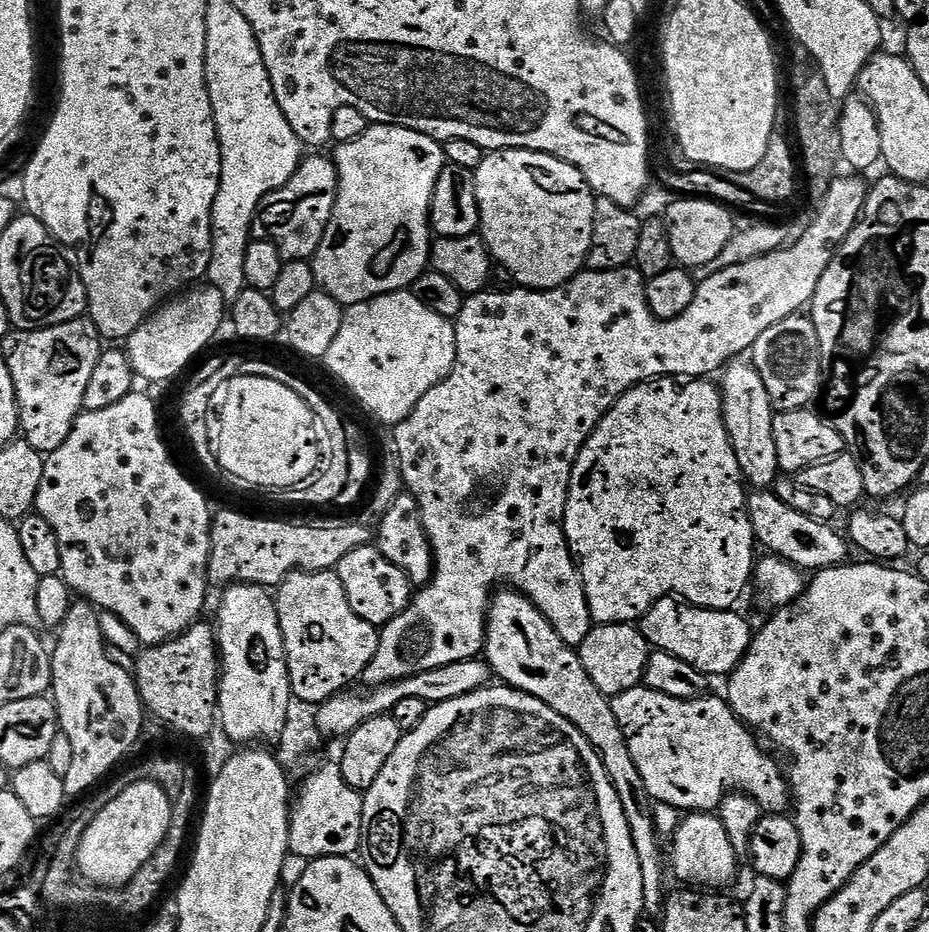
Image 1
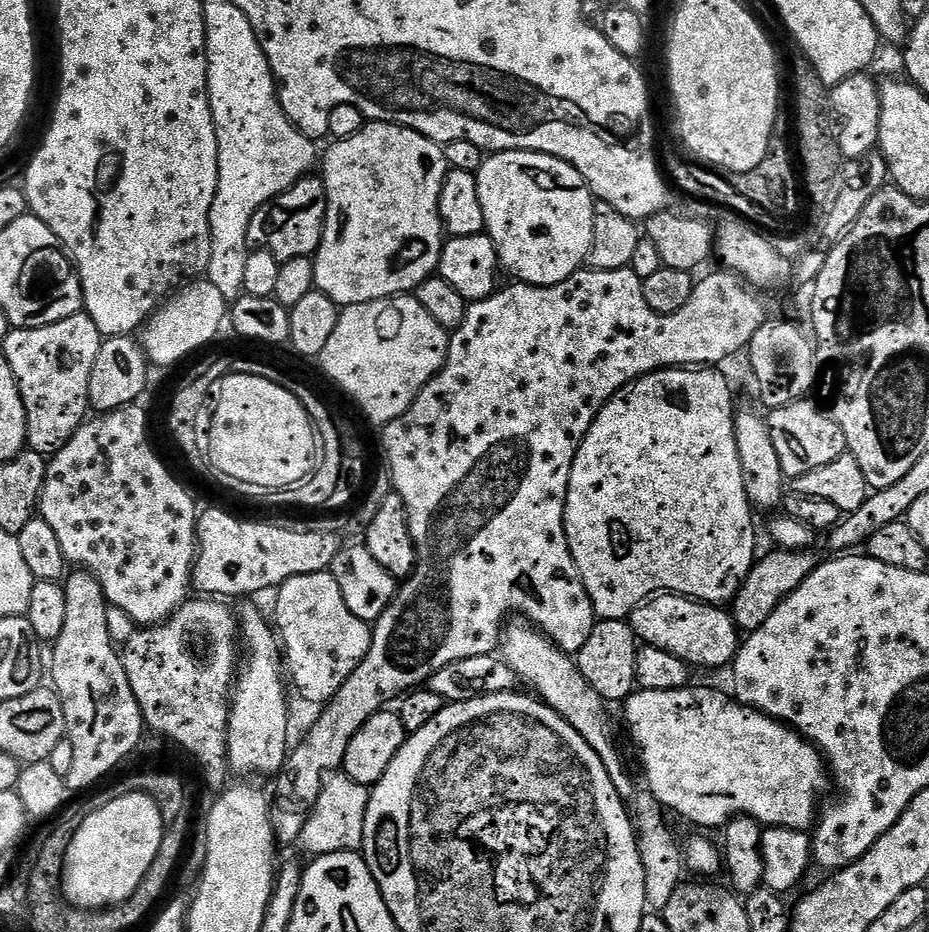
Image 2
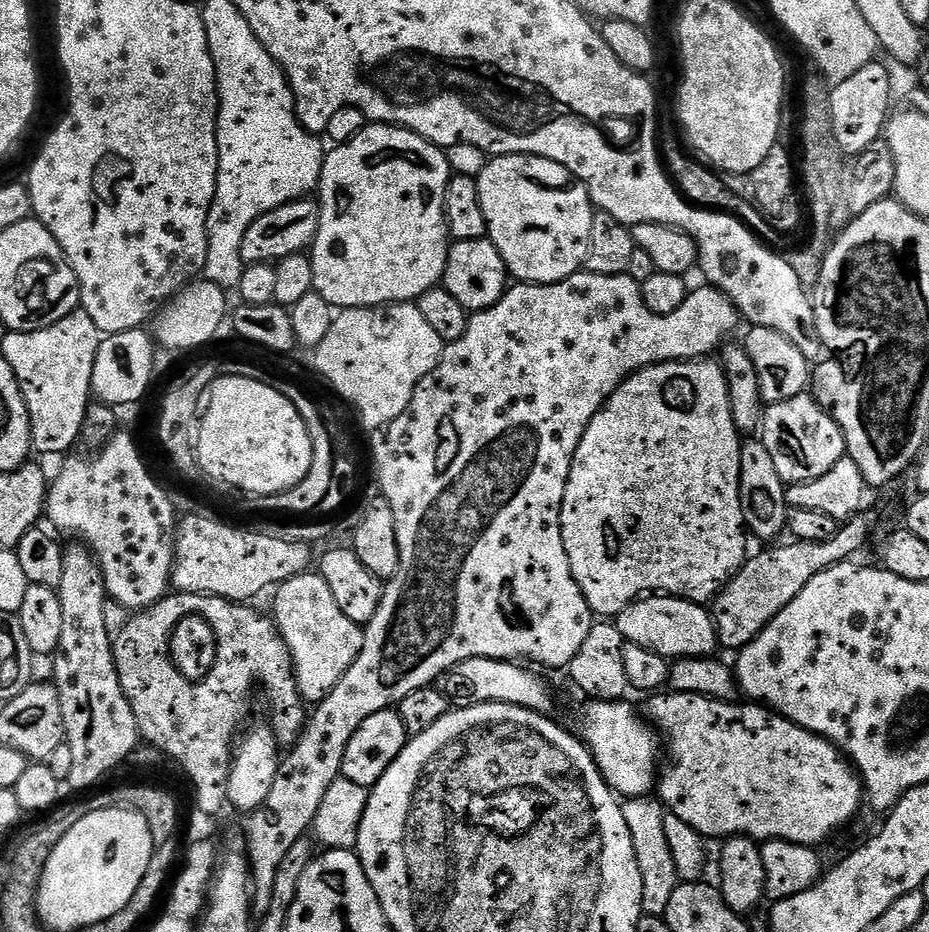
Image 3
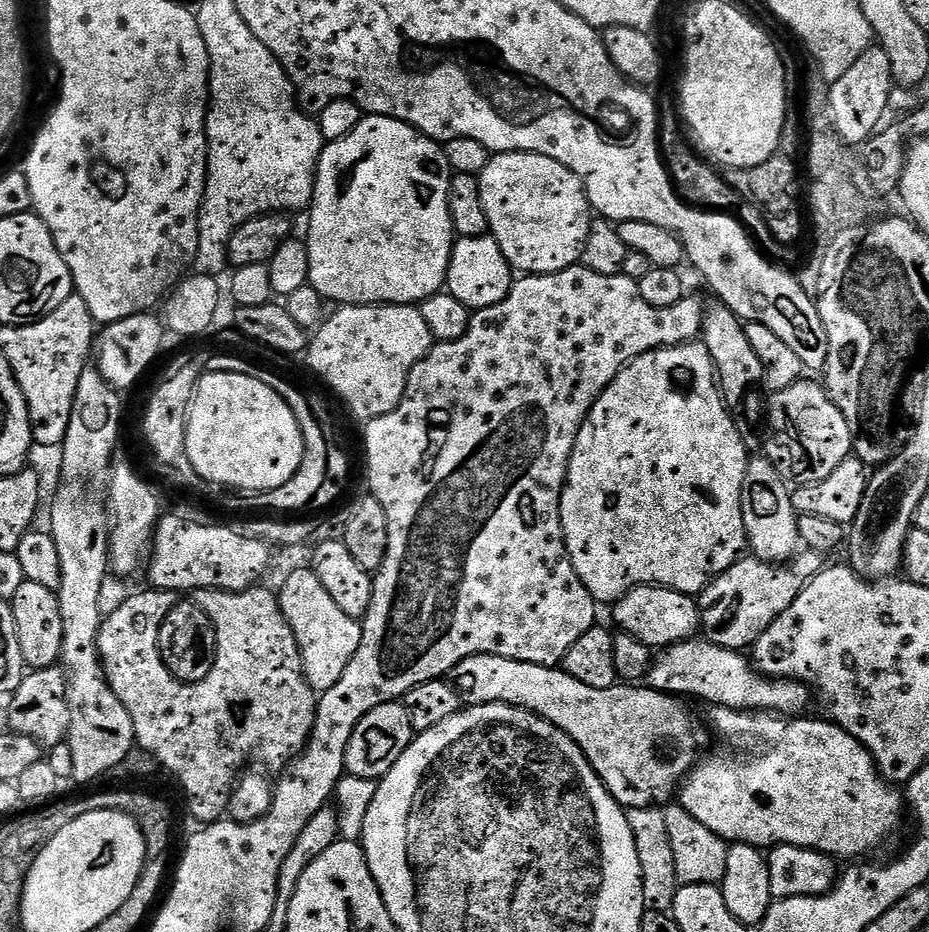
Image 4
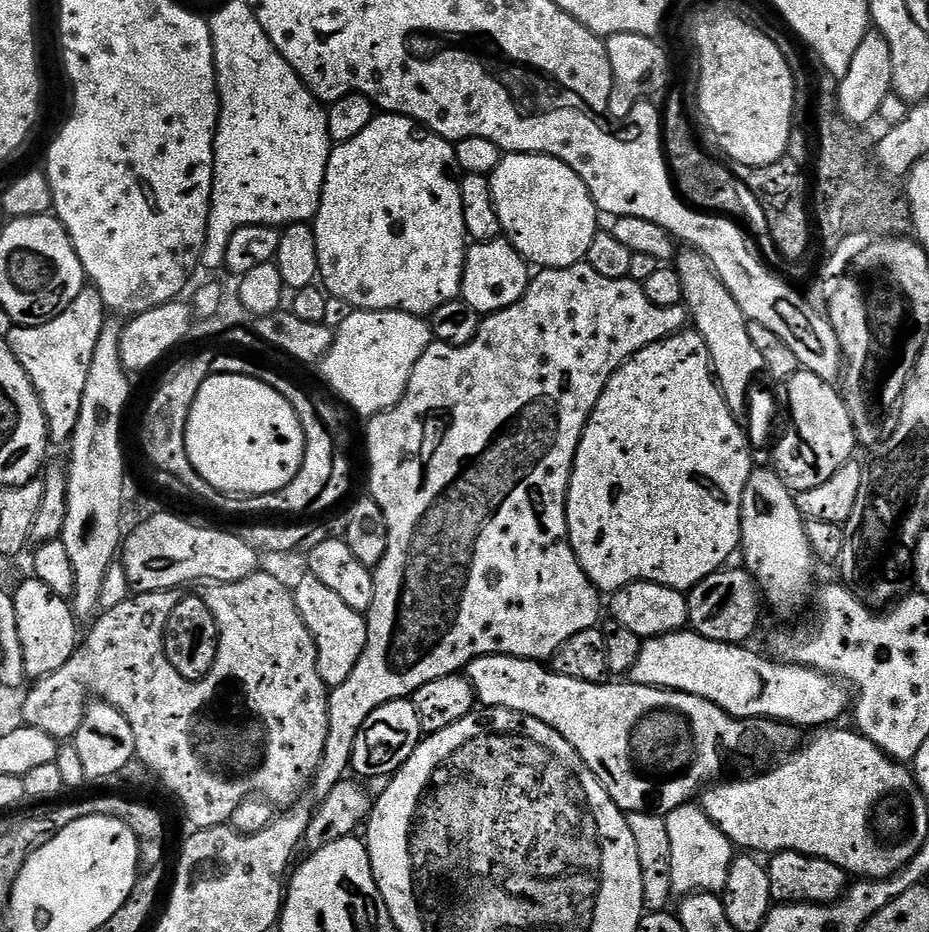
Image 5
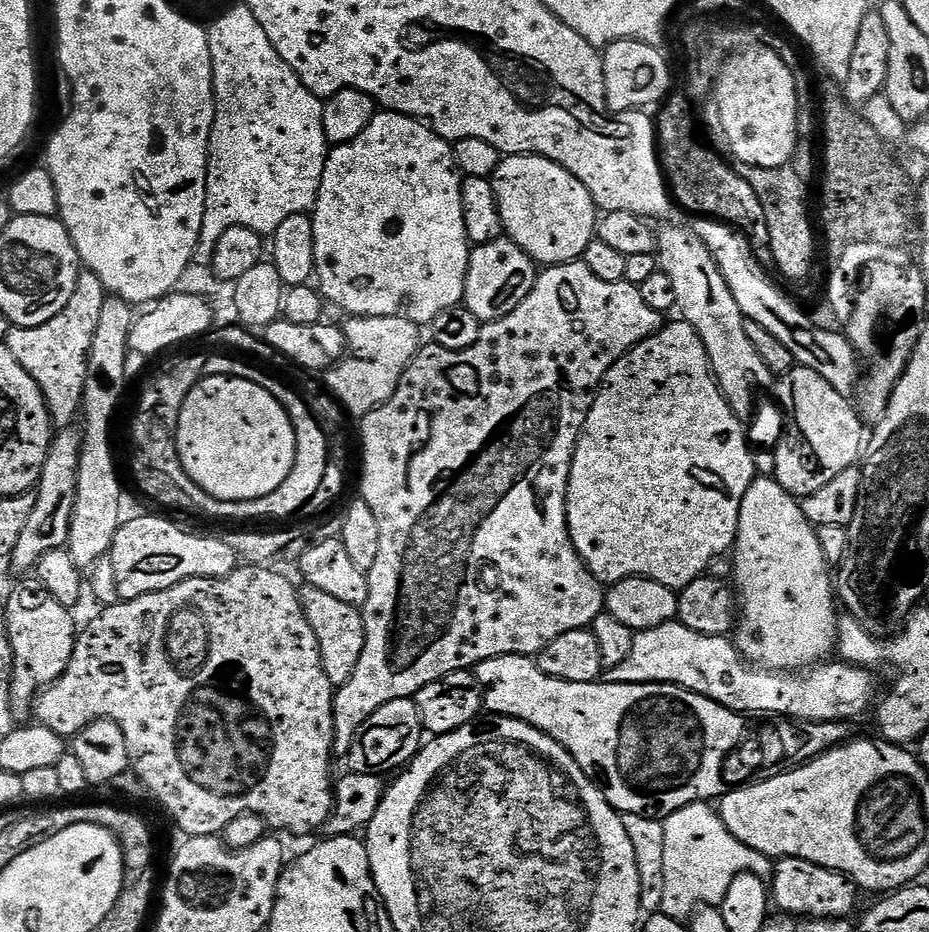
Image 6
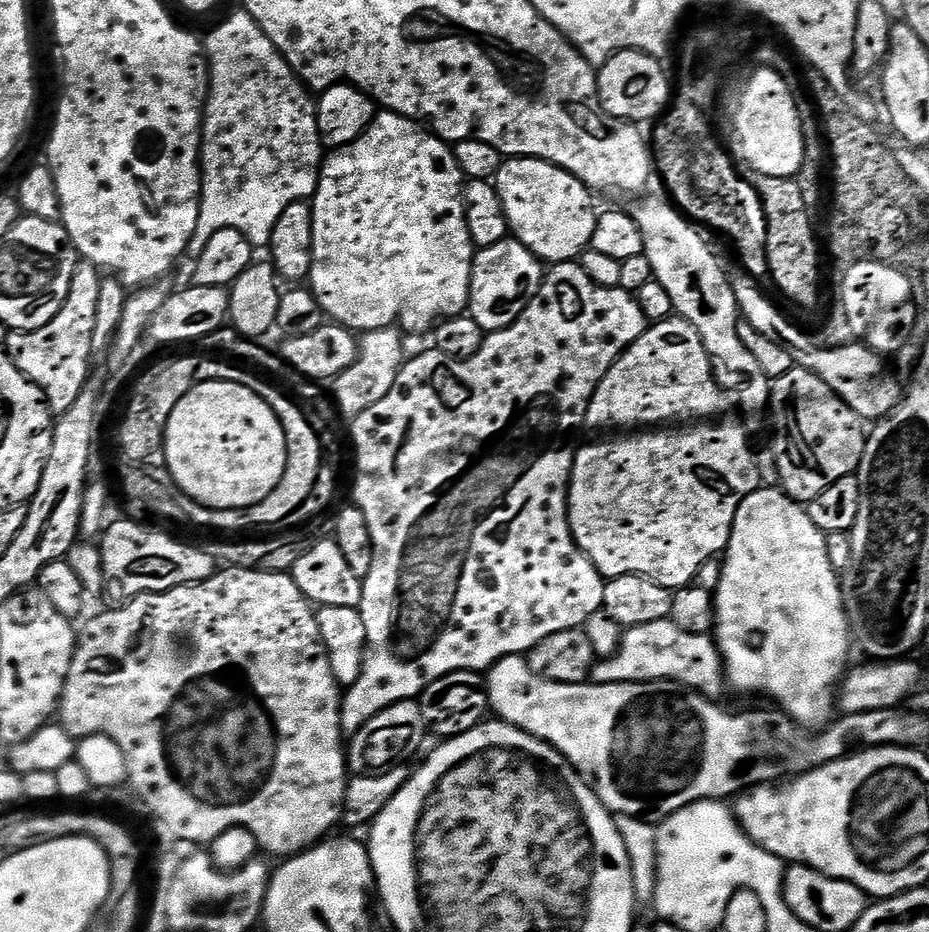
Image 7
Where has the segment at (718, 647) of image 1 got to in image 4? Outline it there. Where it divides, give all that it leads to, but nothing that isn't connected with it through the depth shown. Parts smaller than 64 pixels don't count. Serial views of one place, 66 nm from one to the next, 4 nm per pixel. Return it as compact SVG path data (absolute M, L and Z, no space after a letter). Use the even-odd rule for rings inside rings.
M645 586L630 590L611 605L610 612L616 619L615 627L619 631L638 638L638 642L653 650L681 644L684 640L693 639L701 631L699 603L685 592L675 592L669 588Z

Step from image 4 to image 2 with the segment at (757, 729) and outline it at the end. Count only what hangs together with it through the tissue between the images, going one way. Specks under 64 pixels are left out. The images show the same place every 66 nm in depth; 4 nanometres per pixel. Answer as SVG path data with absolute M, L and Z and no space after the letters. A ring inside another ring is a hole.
M695 686L678 690L641 688L623 701L624 720L640 751L647 791L652 792L669 813L677 812L682 819L700 828L720 830L736 816L753 816L762 826L811 829L818 816L820 795L830 788L830 769L824 753L796 729L746 707L724 692Z

